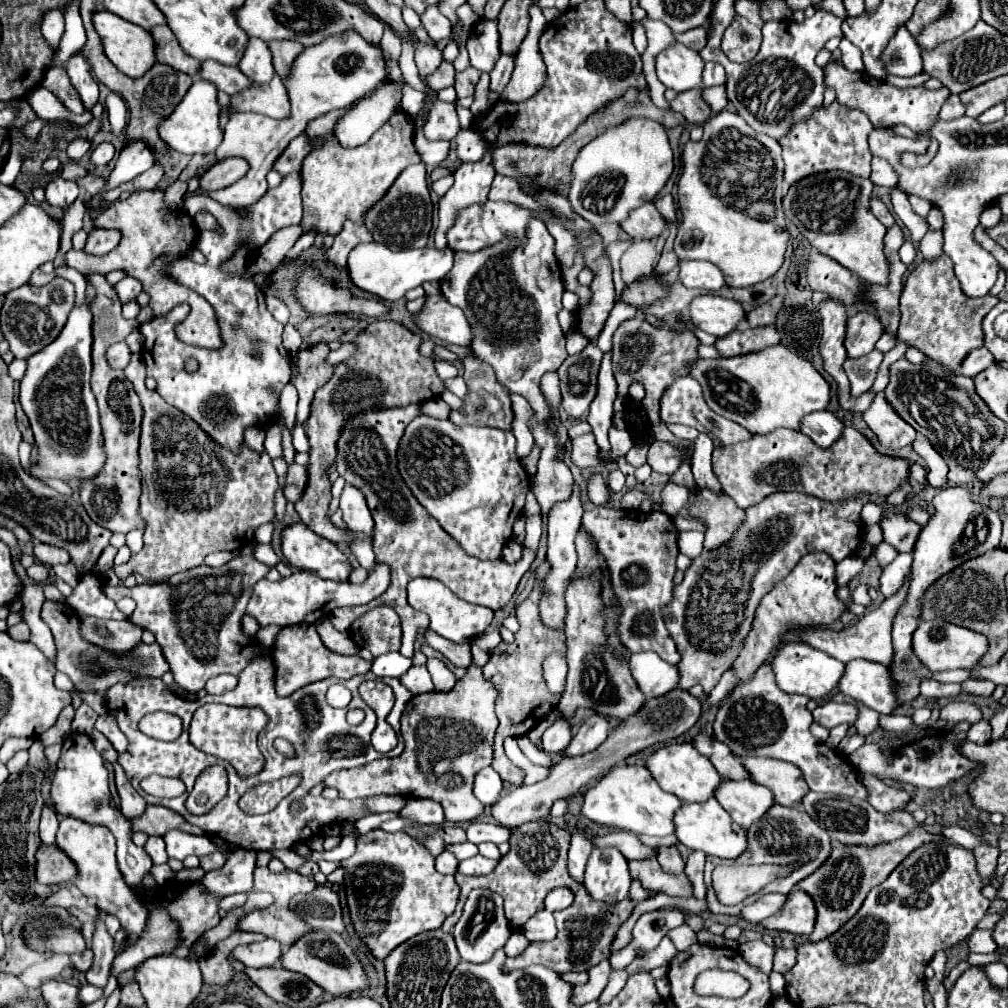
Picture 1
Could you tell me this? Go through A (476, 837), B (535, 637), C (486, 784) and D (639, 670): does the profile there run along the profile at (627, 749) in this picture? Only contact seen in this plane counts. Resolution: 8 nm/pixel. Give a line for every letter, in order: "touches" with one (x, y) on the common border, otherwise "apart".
A: touches (501, 825)
B: touches (517, 787)
C: touches (497, 799)
D: touches (662, 694)

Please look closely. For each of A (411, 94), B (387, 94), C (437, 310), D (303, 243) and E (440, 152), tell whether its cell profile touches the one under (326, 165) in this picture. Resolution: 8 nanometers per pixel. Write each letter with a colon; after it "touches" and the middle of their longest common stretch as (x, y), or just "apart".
A: touches (406, 113)
B: touches (367, 139)
C: apart
D: touches (312, 228)
E: touches (415, 148)

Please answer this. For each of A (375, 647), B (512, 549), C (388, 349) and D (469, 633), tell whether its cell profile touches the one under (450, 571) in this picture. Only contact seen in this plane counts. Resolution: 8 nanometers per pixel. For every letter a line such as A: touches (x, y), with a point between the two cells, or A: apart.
A: touches (399, 620)
B: touches (520, 556)
C: touches (366, 413)
D: touches (447, 588)

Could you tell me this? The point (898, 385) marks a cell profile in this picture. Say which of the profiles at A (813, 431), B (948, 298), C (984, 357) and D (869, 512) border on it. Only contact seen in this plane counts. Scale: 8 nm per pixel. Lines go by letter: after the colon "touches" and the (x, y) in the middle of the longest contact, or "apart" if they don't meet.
A: apart
B: touches (948, 368)
C: touches (964, 374)
D: apart

